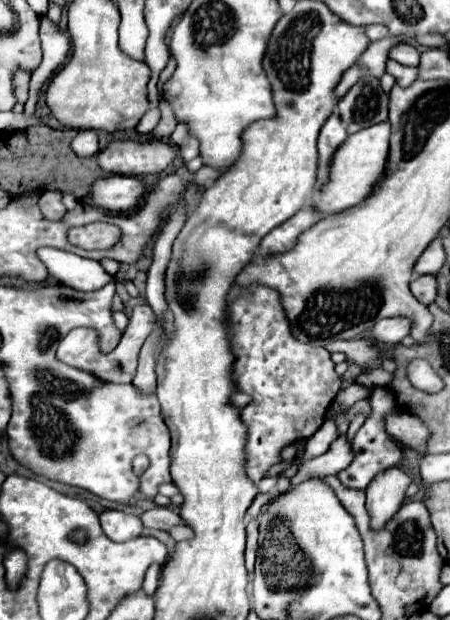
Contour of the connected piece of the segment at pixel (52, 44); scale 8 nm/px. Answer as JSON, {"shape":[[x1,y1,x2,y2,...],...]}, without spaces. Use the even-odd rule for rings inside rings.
{"shape":[[49,19,41,21,41,43,43,43,43,61,31,75,29,99,27,99,25,111,23,111,27,117,31,117,35,113,35,103,37,103,39,91,43,89,47,79,57,71,57,67,65,61,65,57,69,53,69,39,63,33,59,33,59,29,55,25,51,25]]}

